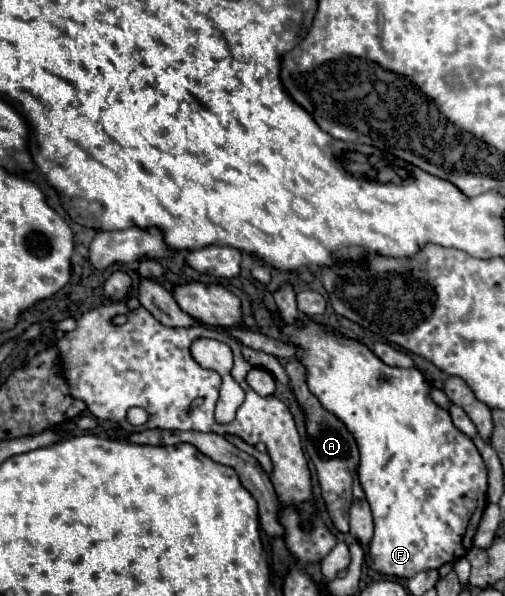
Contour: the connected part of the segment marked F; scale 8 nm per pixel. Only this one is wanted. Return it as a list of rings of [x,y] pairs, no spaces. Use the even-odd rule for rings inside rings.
[[[304,322],[302,328],[284,324],[286,340],[304,344],[304,360],[310,392],[322,406],[344,420],[360,448],[358,478],[374,514],[374,570],[384,576],[412,578],[420,570],[438,570],[446,562],[464,558],[480,518],[488,506],[486,464],[474,446],[450,420],[448,412],[430,398],[430,384],[416,368],[388,368],[364,344],[328,332],[324,326]]]

